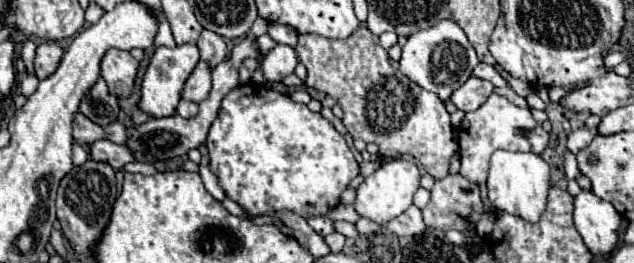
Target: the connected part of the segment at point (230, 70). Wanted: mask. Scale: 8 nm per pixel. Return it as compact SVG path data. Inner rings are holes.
M247 35L239 45L235 45L235 49L231 51L231 57L225 59L223 63L219 63L213 71L213 89L209 93L209 97L205 101L199 103L199 113L197 117L191 117L191 119L183 119L179 115L171 115L171 117L163 117L163 119L149 119L147 123L139 125L133 129L133 133L127 137L125 145L129 145L133 157L137 163L155 163L157 161L167 161L167 159L177 159L185 153L189 153L191 149L197 149L205 143L207 139L207 133L209 133L209 127L211 123L215 121L217 113L219 113L219 107L221 107L221 101L223 97L235 89L239 85L237 81L237 69L241 65L243 59L247 57L257 57L257 49L255 49L255 43L253 43L253 35Z

